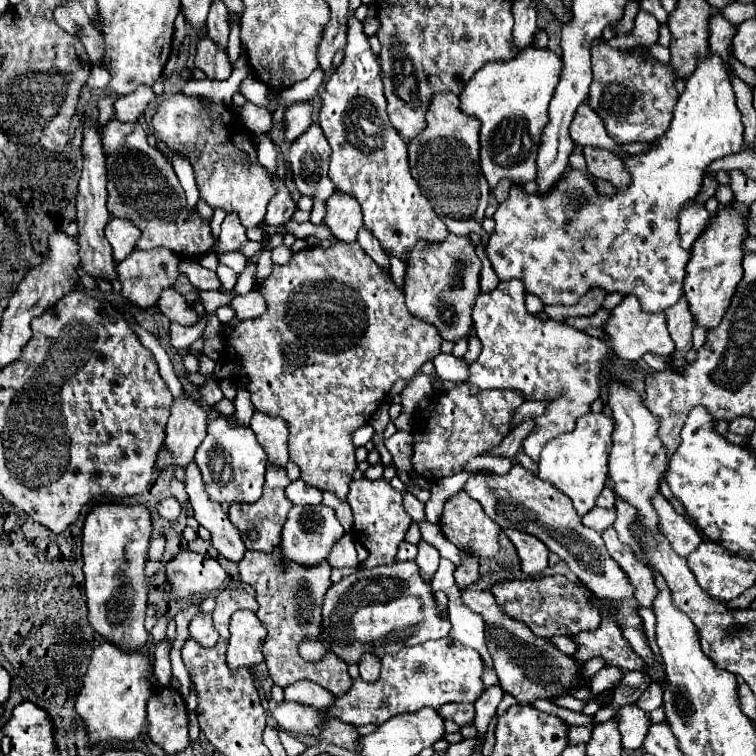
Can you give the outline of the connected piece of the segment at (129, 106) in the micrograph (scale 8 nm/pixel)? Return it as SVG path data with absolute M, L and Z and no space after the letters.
M138 88L138 92L134 92L134 96L118 96L114 102L114 118L120 122L136 122L146 104L150 104L154 100L154 92L152 88Z

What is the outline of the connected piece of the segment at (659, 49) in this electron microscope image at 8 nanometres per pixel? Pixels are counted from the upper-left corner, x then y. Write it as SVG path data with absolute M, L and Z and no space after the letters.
M652 44L652 46L648 46L648 48L640 48L640 52L650 52L656 60L660 60L660 62L664 62L664 64L670 62L670 50L664 48L664 46L660 46L660 44Z

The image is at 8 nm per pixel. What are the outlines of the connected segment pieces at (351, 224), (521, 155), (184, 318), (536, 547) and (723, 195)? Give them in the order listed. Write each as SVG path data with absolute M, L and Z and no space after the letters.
M330 196L326 200L324 224L338 242L356 242L362 228L362 210L352 196Z
M526 48L508 62L490 62L478 70L460 94L460 112L480 120L480 170L490 188L502 178L526 184L536 178L536 154L548 104L562 70L562 58L548 48Z
M164 288L160 292L158 298L158 308L160 312L170 320L170 322L178 322L182 326L194 326L198 324L198 314L192 310L192 306L188 306L184 302L184 298L174 290L174 288Z
M504 530L510 542L514 544L518 558L520 558L520 570L528 576L540 574L548 566L548 548L538 542L530 534L522 534L518 530Z
M718 186L718 192L716 192L716 198L722 206L730 208L734 204L734 192L730 190L730 186Z

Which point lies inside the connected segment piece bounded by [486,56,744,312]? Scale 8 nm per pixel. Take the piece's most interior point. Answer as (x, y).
(562, 244)

